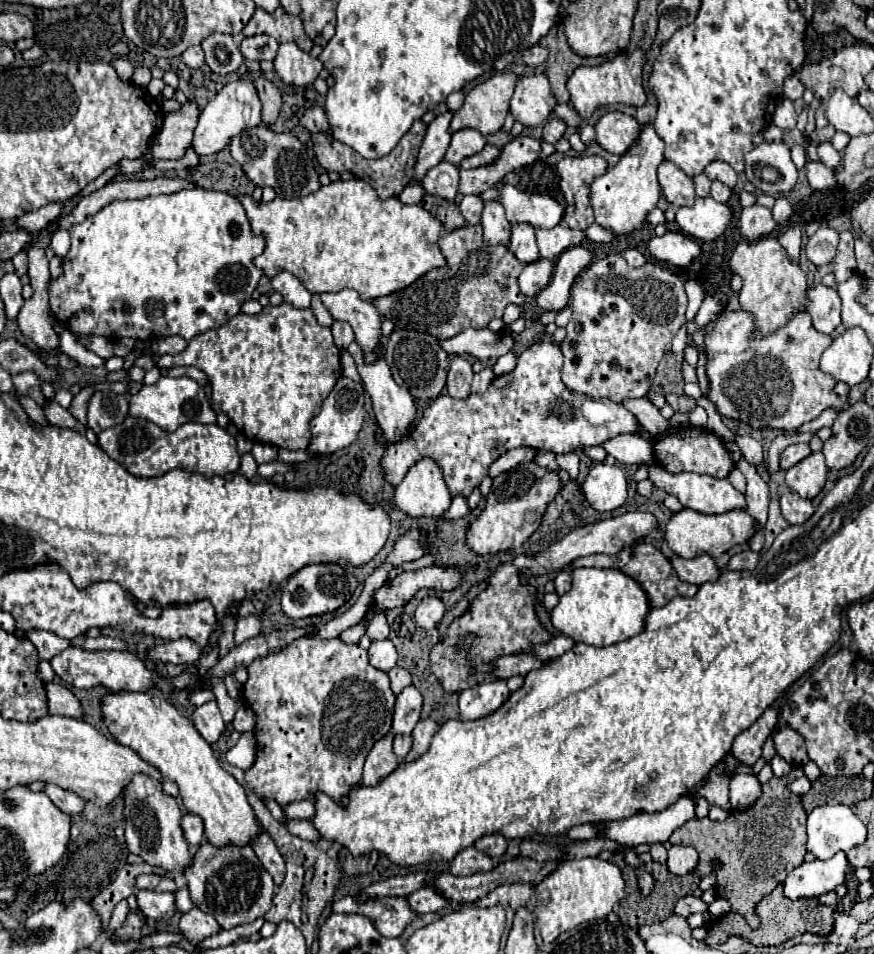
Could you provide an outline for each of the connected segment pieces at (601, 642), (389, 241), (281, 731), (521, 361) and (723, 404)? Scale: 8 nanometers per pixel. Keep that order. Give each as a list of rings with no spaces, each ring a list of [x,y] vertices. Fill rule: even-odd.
[[[575,568],[571,572],[573,586],[561,596],[559,604],[551,610],[551,624],[573,642],[589,646],[609,646],[641,632],[649,602],[643,588],[621,570],[601,568]]]
[[[361,178],[331,182],[303,198],[275,198],[273,202],[255,202],[251,196],[239,196],[239,200],[247,210],[253,232],[265,234],[267,240],[265,252],[257,256],[255,264],[269,278],[275,276],[281,268],[289,270],[311,294],[351,288],[357,290],[363,300],[375,300],[411,286],[429,270],[441,268],[445,264],[445,256],[437,246],[437,240],[445,230],[443,222],[429,214],[421,204],[403,204],[397,196],[379,200],[377,192]]]
[[[301,638],[295,640],[289,648],[285,648],[285,652],[279,652],[277,656],[265,656],[265,660],[255,660],[249,668],[249,678],[243,684],[243,700],[245,706],[249,706],[255,716],[257,716],[257,724],[255,724],[255,738],[257,738],[257,758],[255,764],[245,772],[245,780],[247,784],[253,788],[253,792],[261,798],[273,798],[277,800],[281,806],[293,802],[293,800],[311,800],[315,790],[325,792],[327,796],[331,796],[333,800],[345,804],[347,794],[351,790],[351,786],[355,786],[357,782],[361,782],[361,774],[363,774],[363,762],[365,756],[369,754],[371,746],[389,732],[391,728],[391,716],[393,716],[393,704],[395,704],[395,694],[389,688],[389,676],[377,668],[373,668],[367,660],[367,650],[363,650],[359,644],[345,644],[339,638],[333,640],[321,640],[321,638]],[[325,714],[325,742],[323,742],[323,720]]]
[[[539,342],[517,358],[513,372],[497,376],[487,392],[471,394],[465,400],[451,396],[435,398],[407,438],[387,448],[381,460],[385,478],[397,486],[421,456],[433,456],[443,472],[451,498],[469,498],[487,476],[489,466],[507,450],[525,446],[571,454],[575,450],[603,446],[607,440],[621,434],[641,432],[639,420],[621,404],[609,398],[595,400],[569,390],[561,380],[561,368],[563,356],[559,346]]]
[[[723,310],[723,312],[719,312],[719,316],[715,320],[715,326],[705,336],[705,348],[707,348],[705,372],[707,372],[707,378],[709,378],[705,398],[711,404],[715,404],[717,412],[723,418],[741,420],[741,422],[749,424],[755,430],[759,430],[759,428],[797,430],[805,422],[815,420],[827,408],[835,408],[837,412],[847,410],[845,408],[847,400],[843,400],[835,392],[837,380],[833,380],[833,376],[823,374],[819,370],[821,352],[831,344],[831,336],[825,336],[825,334],[817,332],[811,324],[811,316],[805,310],[795,312],[787,320],[787,324],[783,324],[781,328],[777,328],[769,336],[759,336],[757,338],[755,330],[757,330],[755,328],[755,318],[753,318],[751,312],[745,312],[745,310],[725,312]]]

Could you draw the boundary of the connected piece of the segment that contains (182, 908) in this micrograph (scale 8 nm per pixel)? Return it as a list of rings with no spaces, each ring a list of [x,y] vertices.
[[[181,888],[181,890],[177,890],[175,892],[175,906],[177,906],[177,910],[179,912],[189,912],[191,908],[193,908],[193,902],[189,900],[189,892],[187,892],[187,888]]]

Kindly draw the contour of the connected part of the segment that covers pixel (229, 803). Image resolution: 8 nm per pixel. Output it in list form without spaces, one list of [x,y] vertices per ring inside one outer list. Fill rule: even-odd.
[[[153,688],[153,692],[115,692],[115,694],[105,696],[103,698],[103,718],[105,718],[109,732],[115,736],[115,740],[119,744],[135,750],[145,762],[153,764],[163,776],[177,782],[179,796],[181,796],[187,812],[195,814],[203,820],[205,840],[209,844],[213,844],[215,848],[225,848],[231,844],[235,844],[237,848],[243,848],[243,846],[253,844],[259,838],[261,824],[247,800],[245,788],[229,772],[223,770],[223,766],[219,764],[217,756],[213,754],[209,742],[203,740],[203,736],[195,730],[193,722],[189,718],[185,718],[183,714],[179,714],[179,710],[173,704],[169,704],[165,700],[165,696],[161,696],[161,692],[157,692],[157,688]]]

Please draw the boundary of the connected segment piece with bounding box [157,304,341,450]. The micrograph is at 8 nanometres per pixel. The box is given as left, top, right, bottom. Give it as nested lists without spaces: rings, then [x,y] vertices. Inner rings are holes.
[[[291,304],[267,306],[261,314],[237,314],[225,326],[217,330],[207,330],[189,340],[187,348],[179,354],[163,354],[157,360],[159,368],[173,366],[195,366],[207,374],[211,380],[211,406],[213,410],[225,412],[229,420],[253,442],[271,444],[279,448],[299,450],[311,444],[309,422],[319,412],[323,400],[333,390],[337,378],[341,376],[341,350],[333,342],[331,328],[317,322],[311,310],[299,310]]]

